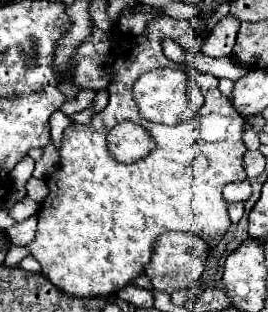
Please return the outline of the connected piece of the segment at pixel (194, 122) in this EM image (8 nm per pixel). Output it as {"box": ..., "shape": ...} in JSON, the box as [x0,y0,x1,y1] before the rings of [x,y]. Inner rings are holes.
{"box":[27,16,247,296],"shape":[[[157,16],[147,24],[147,32],[141,36],[131,38],[127,42],[123,54],[117,58],[113,66],[113,80],[109,86],[109,104],[103,112],[93,114],[89,124],[71,124],[63,132],[63,146],[61,146],[61,162],[57,170],[47,178],[49,194],[39,204],[37,210],[37,236],[27,246],[31,254],[39,260],[41,272],[55,284],[65,290],[65,294],[77,294],[77,296],[109,296],[117,294],[121,288],[125,288],[133,278],[143,274],[143,266],[151,260],[153,244],[159,234],[163,232],[195,232],[205,238],[207,244],[213,244],[221,240],[225,230],[229,228],[231,220],[227,216],[227,202],[223,200],[223,186],[237,180],[247,180],[245,168],[243,168],[243,156],[247,152],[243,144],[243,124],[245,120],[233,110],[231,102],[219,92],[219,80],[215,76],[197,72],[191,74],[191,78],[197,82],[203,94],[203,106],[197,112],[197,118],[191,118],[189,122],[179,122],[175,126],[161,126],[149,120],[143,120],[137,104],[133,102],[133,84],[137,78],[149,70],[157,68],[175,68],[175,70],[189,70],[185,64],[175,64],[165,58],[161,50],[161,42],[165,38],[175,40],[181,44],[181,48],[187,54],[199,54],[201,42],[205,40],[205,20],[203,16],[195,16],[191,20],[175,20],[171,16]],[[119,120],[133,120],[147,128],[157,148],[143,160],[135,164],[119,164],[111,158],[107,152],[107,132],[111,126],[115,126]]]}

